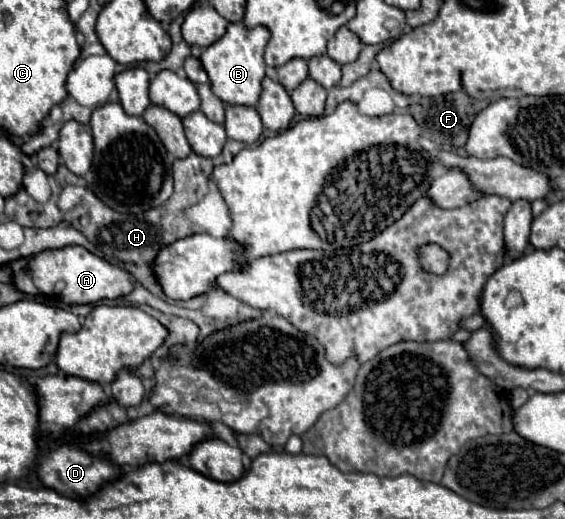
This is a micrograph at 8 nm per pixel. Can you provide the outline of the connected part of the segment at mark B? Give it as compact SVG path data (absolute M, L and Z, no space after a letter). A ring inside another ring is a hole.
M230 23L226 35L218 39L214 45L206 47L200 61L210 77L210 87L216 97L230 105L246 105L254 107L260 99L260 81L264 79L264 47L270 39L270 31L266 27L246 29L244 23Z

